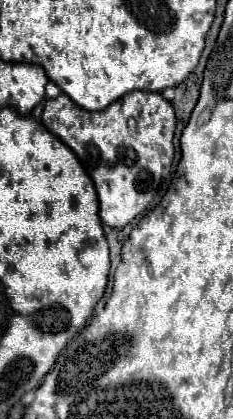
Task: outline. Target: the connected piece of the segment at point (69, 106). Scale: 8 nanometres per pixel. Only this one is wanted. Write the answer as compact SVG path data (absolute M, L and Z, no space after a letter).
M150 91L126 93L122 99L114 101L110 107L102 111L86 111L78 107L72 99L68 99L64 93L60 93L54 99L46 99L42 111L42 123L50 133L54 133L66 147L70 147L76 153L76 157L92 177L100 201L100 219L104 225L110 227L128 225L138 213L142 213L148 207L162 179L172 169L172 161L174 161L172 139L174 139L176 117L174 117L174 107L160 93L150 93Z

